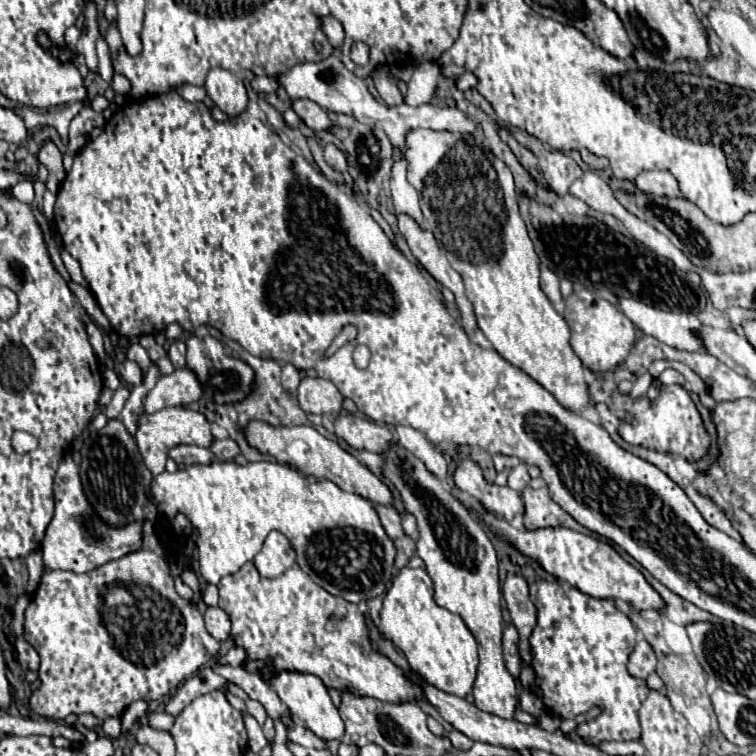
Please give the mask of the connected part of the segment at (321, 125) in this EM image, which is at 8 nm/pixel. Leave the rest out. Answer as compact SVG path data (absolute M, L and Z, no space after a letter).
M297 99L293 103L293 111L313 131L327 131L331 127L331 119L327 117L325 109L321 109L317 103L311 103L309 99Z

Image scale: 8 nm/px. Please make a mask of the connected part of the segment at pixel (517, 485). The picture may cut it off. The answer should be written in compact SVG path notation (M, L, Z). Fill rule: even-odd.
M519 465L519 467L511 469L511 473L509 473L509 487L521 493L521 491L527 487L529 479L531 479L531 477L529 477L529 473L527 473L527 467L525 467L525 465Z

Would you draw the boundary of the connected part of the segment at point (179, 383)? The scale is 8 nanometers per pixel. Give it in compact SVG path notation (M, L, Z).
M187 367L175 369L171 375L161 375L157 379L155 387L145 399L145 411L155 413L171 405L189 405L193 401L199 401L201 395L203 389L197 375Z

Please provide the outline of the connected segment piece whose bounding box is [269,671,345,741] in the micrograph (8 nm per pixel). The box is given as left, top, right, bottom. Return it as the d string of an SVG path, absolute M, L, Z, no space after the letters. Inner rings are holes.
M283 671L277 673L269 679L269 685L273 687L273 691L279 695L279 699L291 709L291 713L303 723L305 729L313 731L319 739L323 741L333 741L333 739L341 739L345 733L345 725L343 719L339 717L337 707L331 703L331 697L327 693L327 689L323 687L319 677L311 677L311 675L303 675L303 673L291 673L291 671Z

